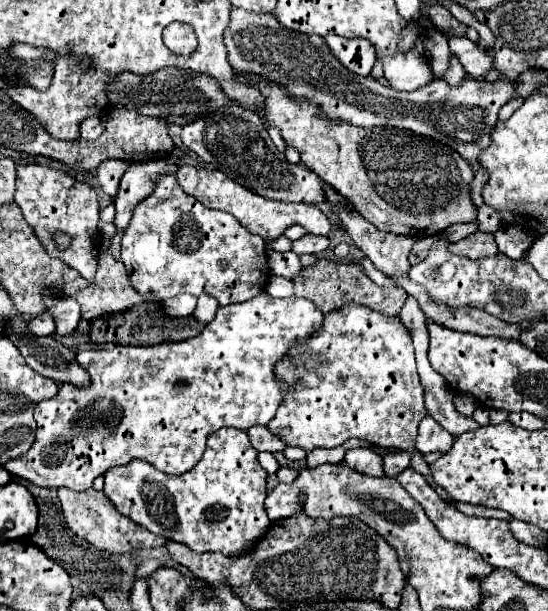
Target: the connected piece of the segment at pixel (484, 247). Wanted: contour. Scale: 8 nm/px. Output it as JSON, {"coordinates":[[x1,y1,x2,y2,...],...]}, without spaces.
{"coordinates":[[477,231,473,235,469,235,463,241,457,241,451,245,451,251,455,255,463,255,469,259,477,259,477,257,493,257,499,253,497,243,493,239,493,235,487,235,483,231]]}

